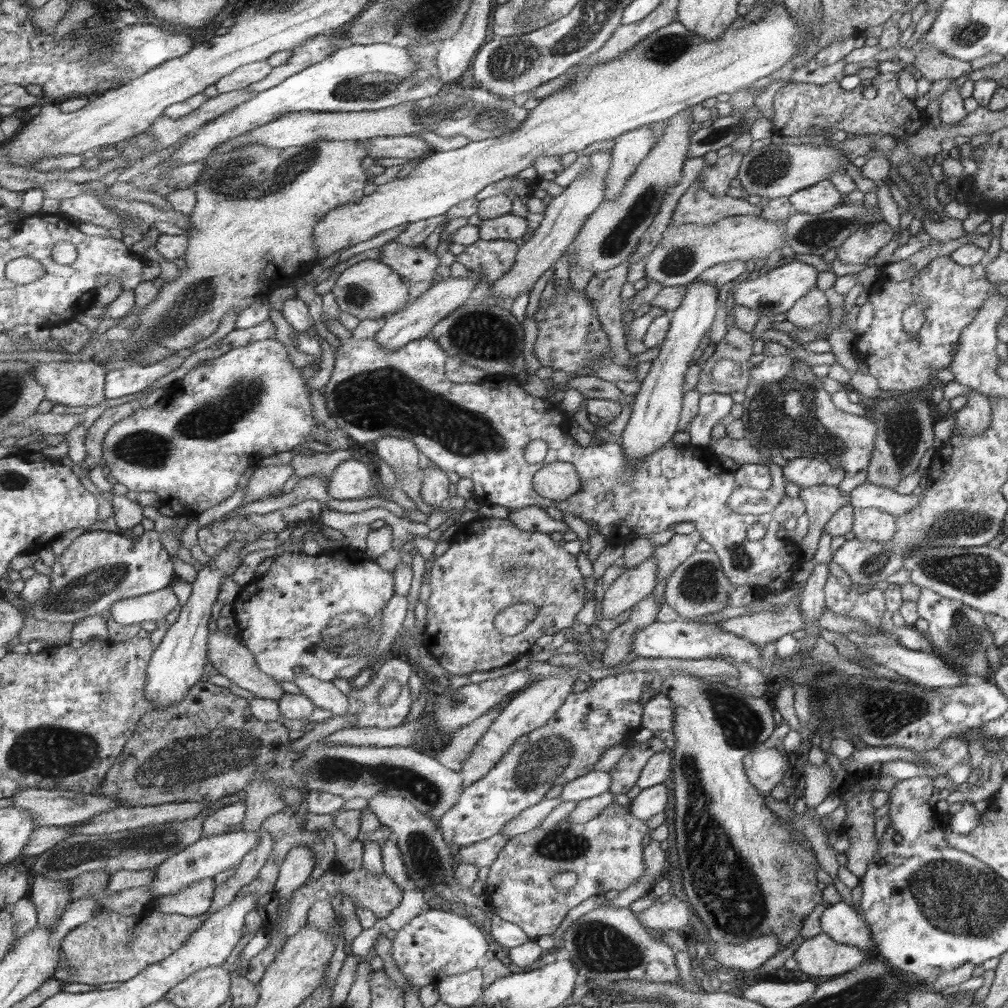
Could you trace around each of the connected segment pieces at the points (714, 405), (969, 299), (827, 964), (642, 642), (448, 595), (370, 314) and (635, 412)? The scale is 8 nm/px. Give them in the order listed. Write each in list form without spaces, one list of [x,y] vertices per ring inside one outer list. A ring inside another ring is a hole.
[[[702,394],[698,414],[686,430],[689,432],[689,444],[706,447],[711,442],[712,427],[730,416],[732,404],[735,403],[729,394]]]
[[[949,255],[935,258],[928,266],[925,266],[916,276],[894,282],[881,275],[877,283],[868,289],[870,304],[873,306],[873,321],[865,333],[857,336],[855,341],[855,353],[862,356],[864,362],[869,366],[869,374],[879,382],[879,388],[883,392],[892,395],[898,392],[930,391],[935,385],[939,385],[936,377],[932,375],[933,370],[947,369],[952,363],[961,330],[967,327],[974,317],[979,313],[980,307],[986,299],[993,294],[999,294],[996,285],[993,285],[985,277],[983,267],[968,268],[954,262]],[[917,304],[923,308],[926,314],[926,322],[915,338],[909,338],[903,329],[903,312]]]
[[[822,933],[804,940],[792,955],[798,968],[808,977],[829,978],[858,968],[868,957],[868,952],[836,942],[831,935]]]
[[[678,618],[674,622],[655,621],[648,627],[636,632],[632,648],[642,658],[679,658],[682,660],[702,660],[715,658],[716,655],[730,656],[738,662],[747,662],[761,671],[760,651],[756,645],[740,639],[736,635],[722,631],[718,624],[701,624]]]
[[[479,518],[458,530],[451,546],[431,566],[430,598],[426,602],[428,614],[424,624],[421,644],[439,664],[454,676],[471,672],[486,672],[510,665],[532,648],[536,638],[556,635],[563,629],[572,629],[576,614],[584,608],[584,578],[578,570],[576,558],[562,550],[545,532],[528,532],[516,528],[510,520]],[[518,603],[532,603],[538,609],[536,618],[515,636],[507,636],[495,627],[495,618]]]
[[[377,259],[362,260],[340,273],[332,294],[336,297],[339,310],[348,312],[360,320],[378,320],[383,315],[394,314],[407,302],[409,284],[402,281],[402,275]]]
[[[696,281],[687,285],[686,294],[680,301],[680,306],[673,310],[673,316],[665,336],[661,342],[660,352],[658,358],[652,361],[652,367],[641,381],[640,389],[635,394],[634,405],[632,406],[632,413],[630,414],[628,423],[621,434],[619,440],[623,450],[627,453],[627,462],[635,462],[635,460],[643,460],[645,456],[656,452],[659,448],[669,443],[676,432],[679,431],[679,416],[683,405],[682,383],[684,382],[685,372],[688,370],[694,361],[693,353],[698,349],[698,345],[702,342],[702,337],[708,334],[713,325],[716,310],[718,310],[718,286],[708,281]]]

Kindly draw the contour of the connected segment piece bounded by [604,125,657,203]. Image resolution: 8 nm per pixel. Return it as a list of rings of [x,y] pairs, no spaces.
[[[652,125],[644,126],[631,133],[625,133],[616,138],[616,144],[611,149],[611,168],[608,169],[606,178],[607,196],[604,202],[613,203],[620,191],[625,187],[632,174],[637,171],[637,166],[650,154],[656,136],[652,131]]]

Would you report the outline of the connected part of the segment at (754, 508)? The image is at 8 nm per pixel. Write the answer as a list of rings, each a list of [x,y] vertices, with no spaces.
[[[767,458],[766,465],[770,469],[772,486],[765,491],[740,486],[735,488],[728,499],[728,506],[735,513],[762,516],[778,507],[786,496],[784,488],[786,479],[783,476],[783,467],[778,466],[769,458]]]

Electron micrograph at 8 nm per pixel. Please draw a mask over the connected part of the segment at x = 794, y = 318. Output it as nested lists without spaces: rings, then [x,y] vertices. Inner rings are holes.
[[[816,288],[810,289],[794,306],[786,312],[788,322],[798,328],[810,328],[814,324],[826,322],[830,316],[830,307],[824,291]]]

